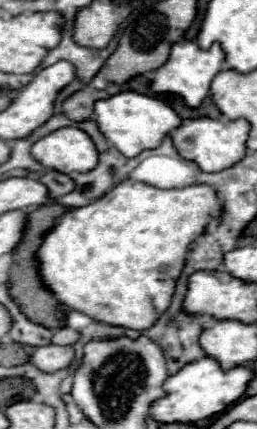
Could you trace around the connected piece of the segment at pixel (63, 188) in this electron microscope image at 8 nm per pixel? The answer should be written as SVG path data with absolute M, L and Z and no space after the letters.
M48 171L40 181L48 187L48 195L52 201L60 199L62 195L66 195L74 189L74 181L68 175L58 173L58 171Z

